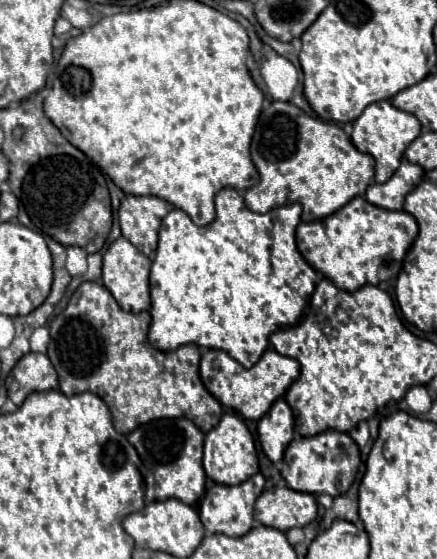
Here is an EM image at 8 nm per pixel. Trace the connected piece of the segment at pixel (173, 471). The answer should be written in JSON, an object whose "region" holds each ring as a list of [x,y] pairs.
{"region":[[[187,418],[153,420],[135,428],[129,442],[139,452],[148,474],[145,478],[145,503],[169,498],[177,498],[185,504],[197,502],[205,492],[205,472],[203,472],[203,432]]]}

